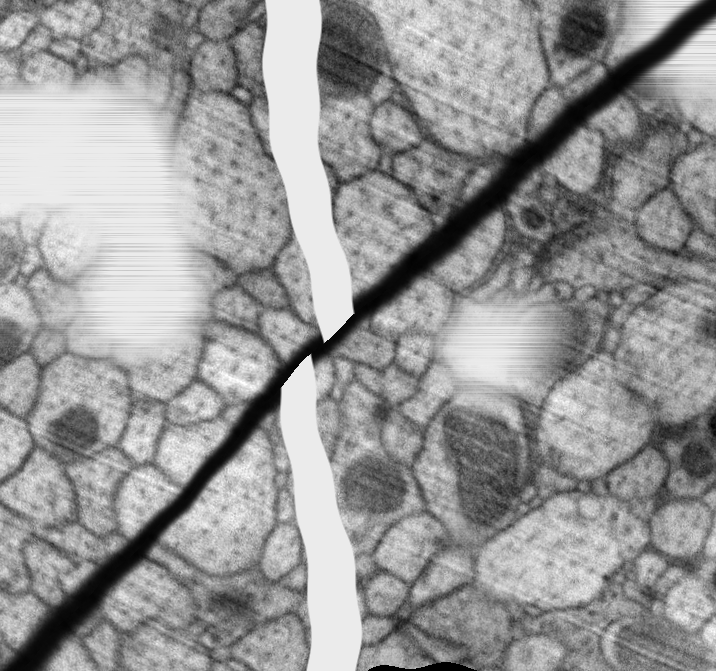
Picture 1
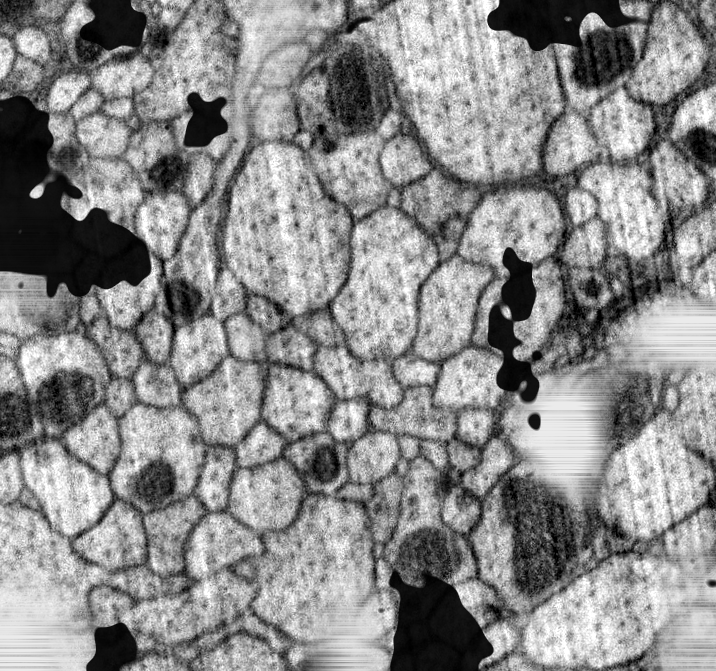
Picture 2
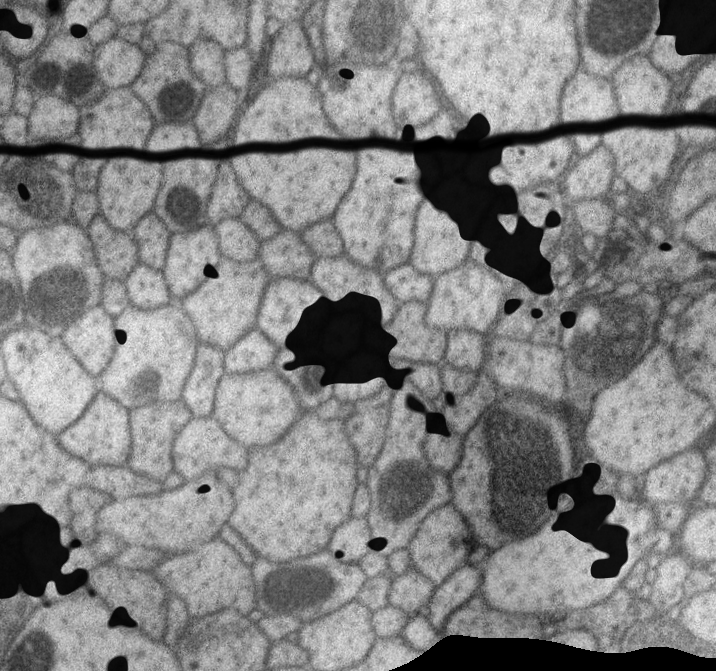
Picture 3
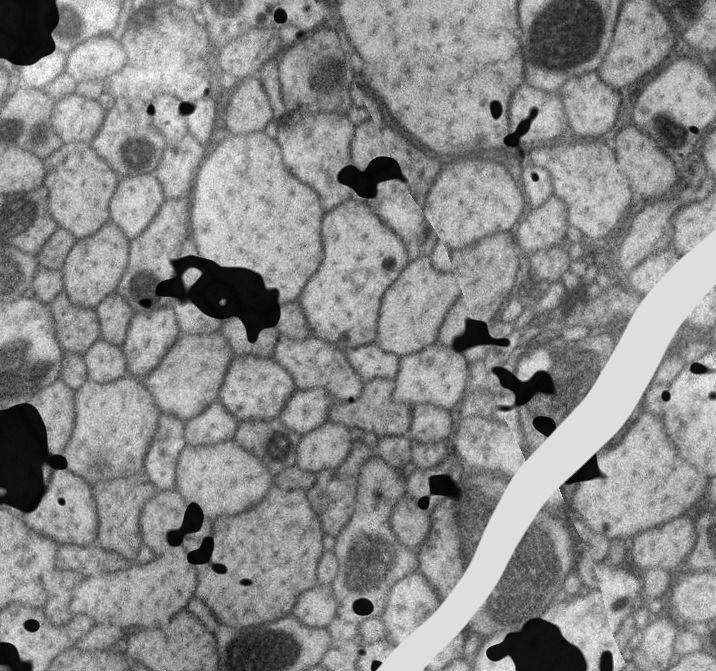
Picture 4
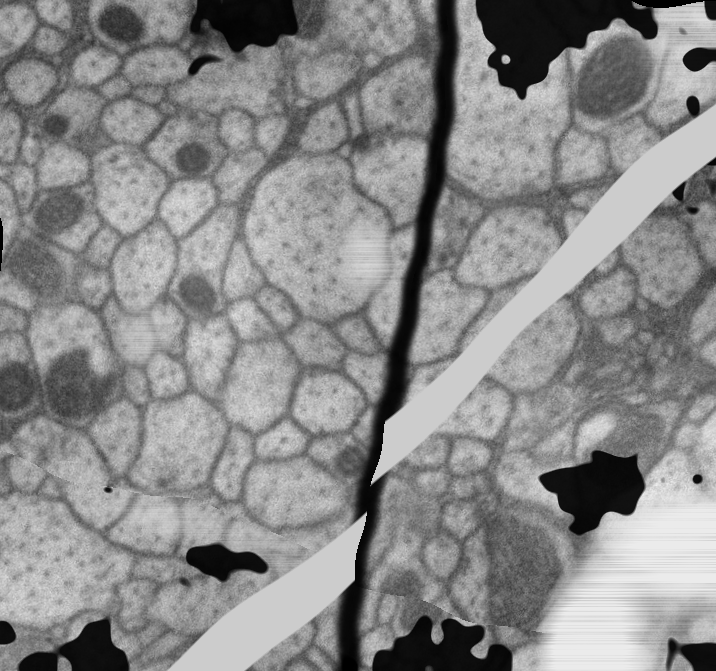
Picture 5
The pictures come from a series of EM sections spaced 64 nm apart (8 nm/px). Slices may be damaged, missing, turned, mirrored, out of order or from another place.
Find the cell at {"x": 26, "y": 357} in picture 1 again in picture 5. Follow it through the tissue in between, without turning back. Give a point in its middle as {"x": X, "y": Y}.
{"x": 117, "y": 432}

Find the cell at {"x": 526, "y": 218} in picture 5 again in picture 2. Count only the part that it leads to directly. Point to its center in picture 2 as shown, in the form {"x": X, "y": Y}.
{"x": 512, "y": 229}

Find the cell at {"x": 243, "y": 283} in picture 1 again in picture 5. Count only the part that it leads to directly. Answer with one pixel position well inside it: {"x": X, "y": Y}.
{"x": 355, "y": 333}

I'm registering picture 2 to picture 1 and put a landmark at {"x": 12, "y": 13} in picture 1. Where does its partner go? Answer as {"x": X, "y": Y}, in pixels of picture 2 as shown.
{"x": 63, "y": 75}

